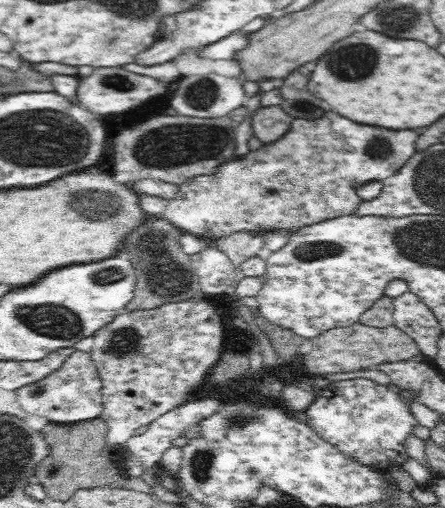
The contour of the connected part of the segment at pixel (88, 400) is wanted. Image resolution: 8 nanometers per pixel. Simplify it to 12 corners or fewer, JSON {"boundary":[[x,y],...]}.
{"boundary":[[90,352],[16,390],[30,414],[50,422],[92,420],[101,379]]}

